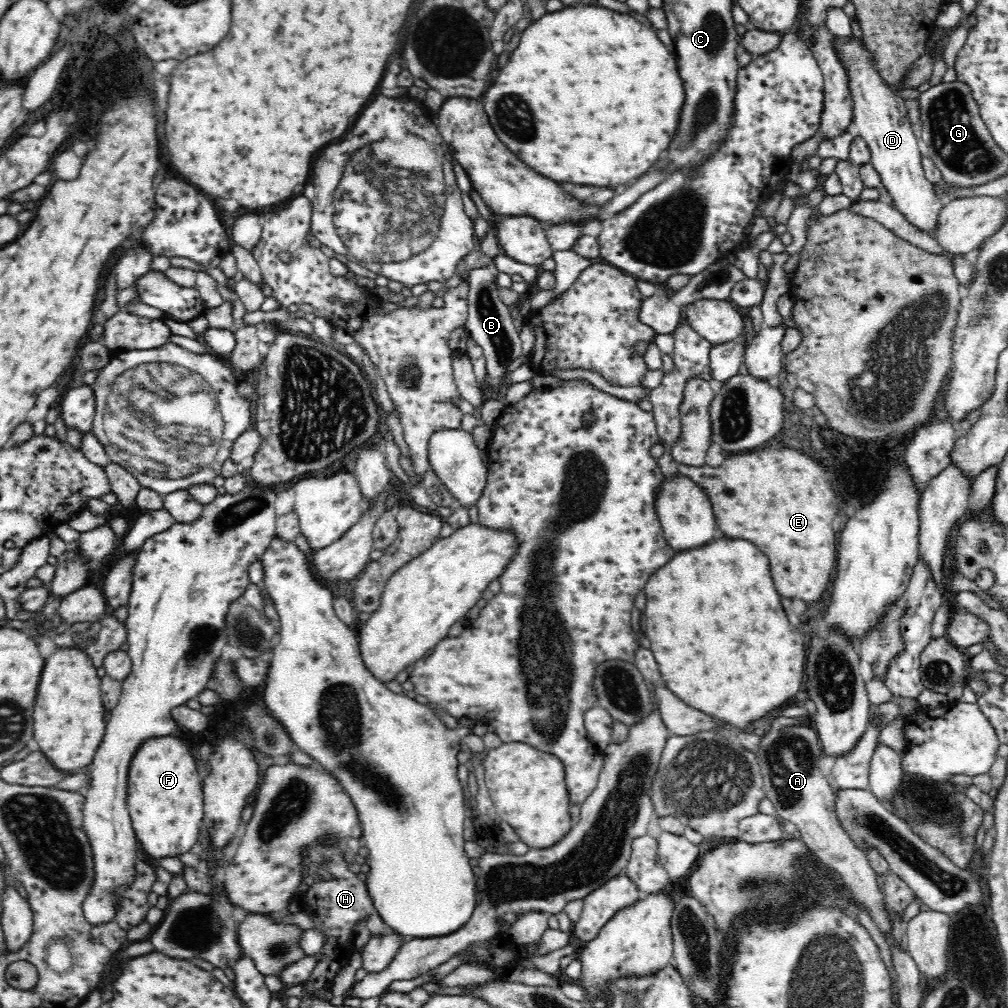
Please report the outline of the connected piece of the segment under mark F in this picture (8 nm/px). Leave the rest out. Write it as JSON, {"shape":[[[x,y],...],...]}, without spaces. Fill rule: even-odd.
{"shape":[[[180,733],[152,736],[131,758],[127,807],[140,848],[152,858],[179,857],[200,839],[203,824],[204,767],[192,754],[190,739]]]}

